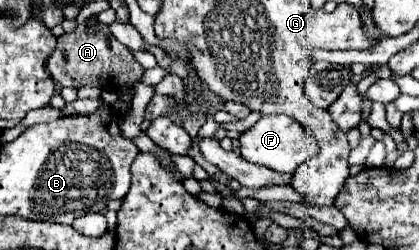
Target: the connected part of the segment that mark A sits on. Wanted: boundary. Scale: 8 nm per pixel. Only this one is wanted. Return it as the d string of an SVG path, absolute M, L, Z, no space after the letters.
M80 24L76 28L76 34L64 34L58 38L58 46L48 58L46 64L50 76L58 80L62 86L80 88L80 86L100 86L104 90L118 90L122 84L136 84L140 82L140 76L144 74L144 68L138 66L132 52L120 44L110 28L106 24L96 26L94 30L88 30L86 24Z

